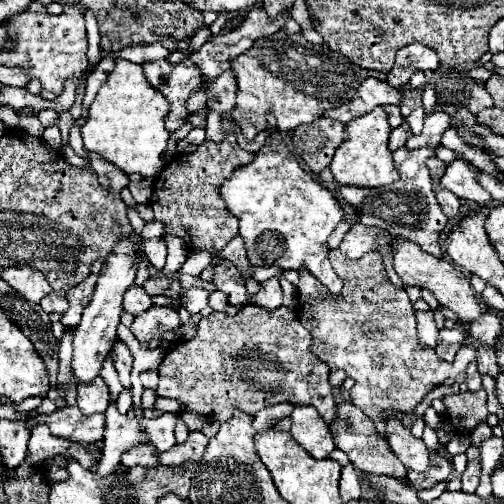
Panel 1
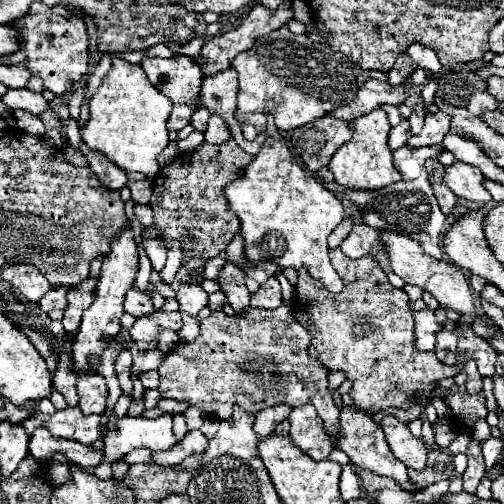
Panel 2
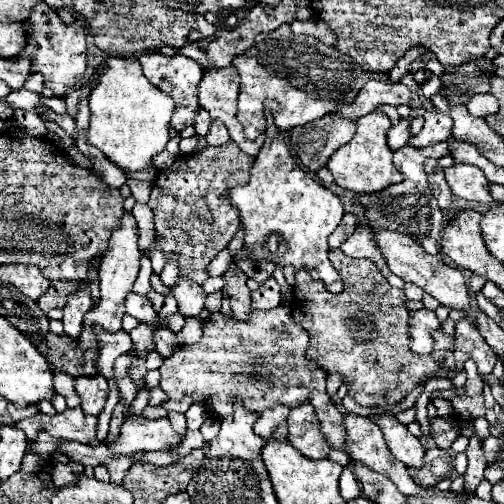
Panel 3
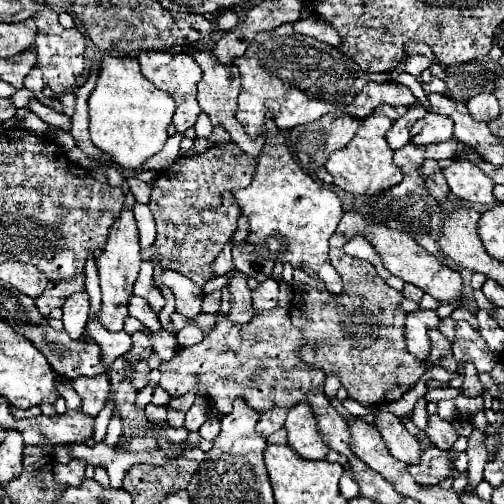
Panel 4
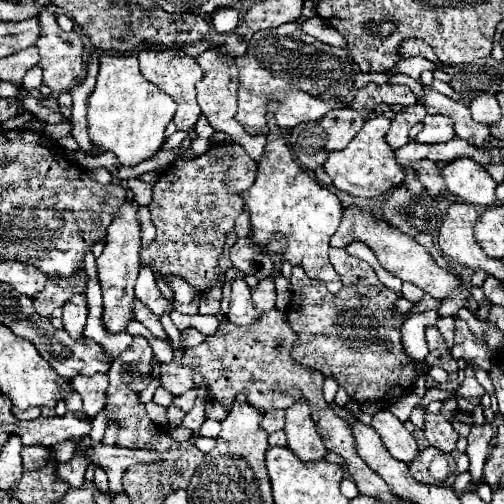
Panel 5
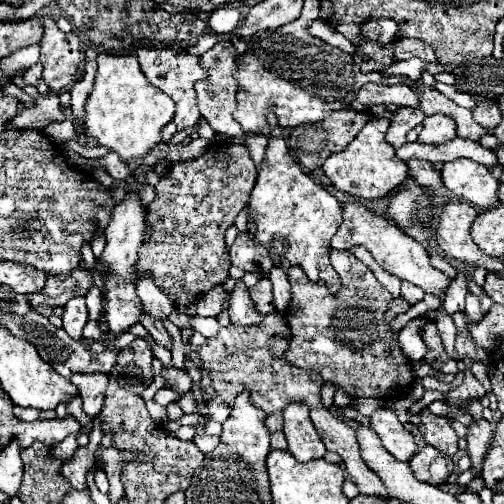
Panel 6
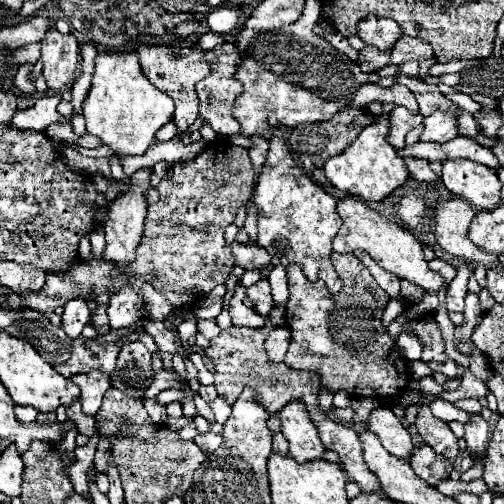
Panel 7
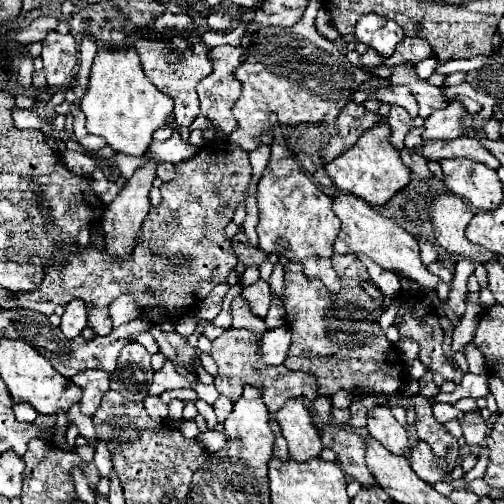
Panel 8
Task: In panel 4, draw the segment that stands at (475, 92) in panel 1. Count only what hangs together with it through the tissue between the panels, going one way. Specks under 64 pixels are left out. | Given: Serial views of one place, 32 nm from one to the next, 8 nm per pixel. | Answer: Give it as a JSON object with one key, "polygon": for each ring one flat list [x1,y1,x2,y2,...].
{"polygon":[[478,94,474,98,468,100,468,112,472,114,472,118,476,120,492,120,500,114,500,108,498,108,498,100,494,94]]}

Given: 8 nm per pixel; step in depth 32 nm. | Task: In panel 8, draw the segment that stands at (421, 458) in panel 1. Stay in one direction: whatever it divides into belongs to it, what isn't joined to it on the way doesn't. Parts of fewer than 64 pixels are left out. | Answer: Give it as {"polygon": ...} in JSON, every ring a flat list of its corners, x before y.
{"polygon":[[376,406,368,412,368,434,372,434,388,452,396,456,408,456,412,446,408,432,398,424,388,406]]}

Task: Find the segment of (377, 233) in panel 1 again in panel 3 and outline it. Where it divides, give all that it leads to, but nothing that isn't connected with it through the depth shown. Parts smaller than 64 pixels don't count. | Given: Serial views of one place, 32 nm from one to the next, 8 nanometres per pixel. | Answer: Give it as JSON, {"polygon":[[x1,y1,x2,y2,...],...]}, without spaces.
{"polygon":[[358,226,354,230,354,234,340,246,342,252,350,258,370,258,376,262,376,266,380,268,380,272,386,276,386,280,392,284,393,287,403,289,405,282,398,276,394,276,386,266,384,256,380,256,380,248,374,240,374,232,368,226]]}

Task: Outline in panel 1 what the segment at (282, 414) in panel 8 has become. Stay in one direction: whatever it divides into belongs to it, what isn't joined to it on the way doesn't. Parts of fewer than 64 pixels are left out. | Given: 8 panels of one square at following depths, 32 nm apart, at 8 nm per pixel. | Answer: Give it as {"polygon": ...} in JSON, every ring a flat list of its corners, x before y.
{"polygon":[[296,406,292,416,292,436,298,444,302,444,310,456,328,458,328,454,336,448,334,436,328,424,312,406]]}

